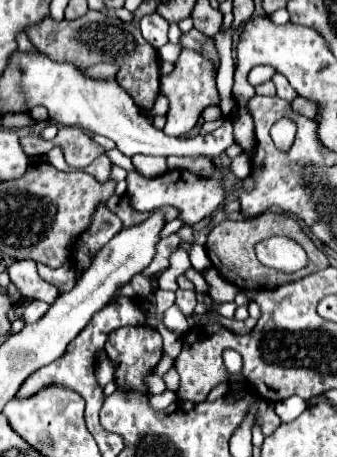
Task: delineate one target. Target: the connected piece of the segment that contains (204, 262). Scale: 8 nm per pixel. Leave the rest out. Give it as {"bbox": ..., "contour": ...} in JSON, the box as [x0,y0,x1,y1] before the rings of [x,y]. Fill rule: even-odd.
{"bbox":[189,244,212,272],"contour":[[[194,244],[191,247],[191,250],[189,252],[189,259],[192,268],[199,272],[211,266],[212,264],[205,246],[198,244]]]}

